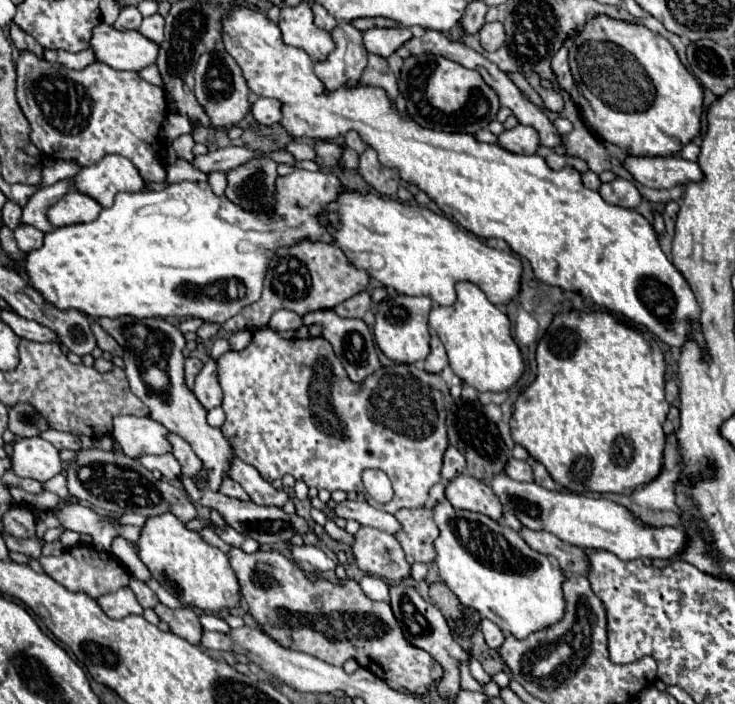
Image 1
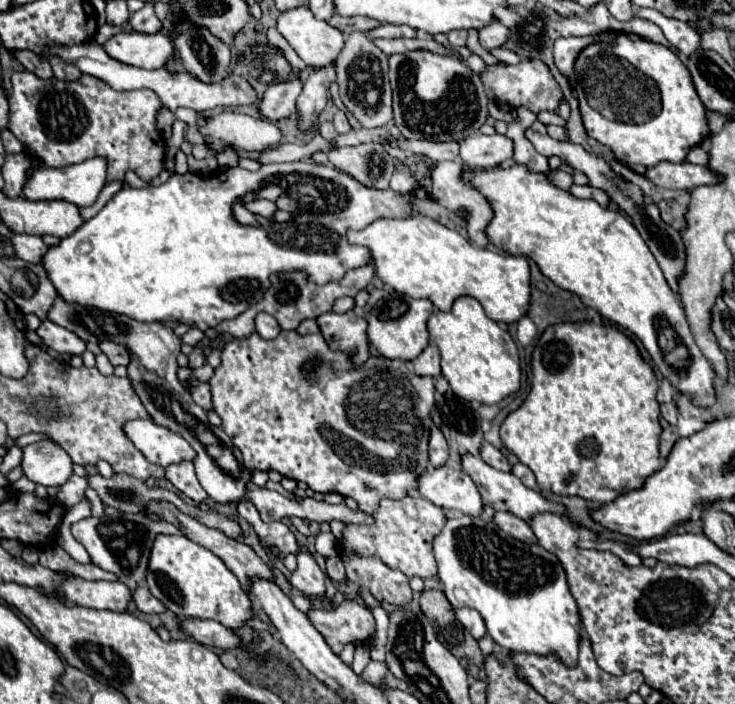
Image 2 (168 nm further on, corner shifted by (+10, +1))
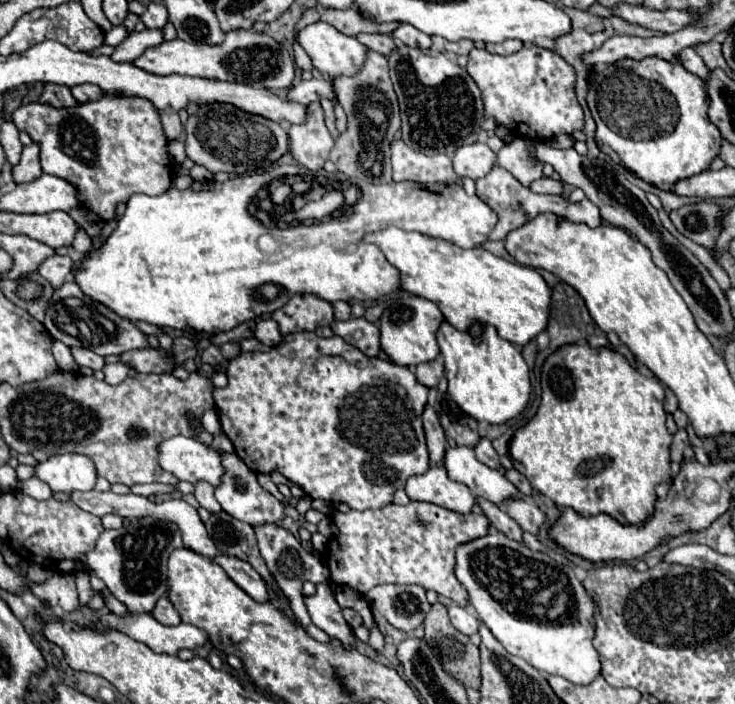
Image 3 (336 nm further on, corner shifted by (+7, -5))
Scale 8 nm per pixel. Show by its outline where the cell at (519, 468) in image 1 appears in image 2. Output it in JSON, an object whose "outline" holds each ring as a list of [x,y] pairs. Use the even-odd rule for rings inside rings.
{"outline":[[[482,443],[482,449],[480,449],[480,457],[494,469],[500,469],[500,471],[510,471],[510,463],[508,459],[490,443]]]}

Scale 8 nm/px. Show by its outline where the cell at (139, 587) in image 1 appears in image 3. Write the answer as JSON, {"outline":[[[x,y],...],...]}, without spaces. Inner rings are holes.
{"outline":[[[167,597],[159,599],[159,603],[155,603],[151,615],[153,615],[159,623],[163,623],[163,625],[179,625],[179,623],[181,623],[179,613],[173,609],[173,605],[169,603]]]}

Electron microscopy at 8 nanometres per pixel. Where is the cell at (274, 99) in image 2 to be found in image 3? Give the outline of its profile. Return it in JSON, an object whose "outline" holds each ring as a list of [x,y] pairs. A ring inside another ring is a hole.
{"outline":[[[309,79],[309,81],[301,81],[297,85],[293,85],[287,93],[287,99],[297,101],[297,103],[311,103],[311,101],[319,101],[323,97],[331,99],[333,93],[333,83],[329,81],[319,81],[319,79]]]}

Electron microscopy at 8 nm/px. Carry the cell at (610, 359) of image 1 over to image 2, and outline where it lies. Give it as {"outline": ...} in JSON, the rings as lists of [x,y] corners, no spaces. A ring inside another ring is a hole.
{"outline":[[[562,323],[562,325],[552,325],[548,327],[536,347],[534,347],[534,353],[532,353],[532,373],[534,373],[534,379],[532,379],[532,391],[530,395],[526,397],[526,401],[516,409],[512,411],[506,421],[502,423],[500,427],[500,437],[502,437],[502,443],[520,459],[520,463],[528,465],[532,469],[532,473],[536,475],[536,483],[542,491],[550,491],[554,495],[576,495],[576,497],[582,497],[586,501],[600,501],[600,503],[606,503],[610,501],[610,491],[622,495],[622,493],[630,493],[630,491],[636,491],[644,485],[644,481],[662,467],[660,463],[660,453],[658,453],[658,439],[660,439],[660,433],[662,433],[662,427],[658,423],[660,419],[660,405],[656,401],[656,391],[658,391],[658,381],[656,381],[656,375],[652,371],[652,367],[640,357],[636,345],[620,331],[616,329],[614,325],[596,325],[596,323]]]}

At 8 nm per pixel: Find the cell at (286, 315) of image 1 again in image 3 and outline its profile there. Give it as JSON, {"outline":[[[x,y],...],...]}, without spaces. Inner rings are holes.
{"outline":[[[263,319],[255,327],[255,337],[267,347],[275,347],[281,341],[281,331],[273,319]]]}

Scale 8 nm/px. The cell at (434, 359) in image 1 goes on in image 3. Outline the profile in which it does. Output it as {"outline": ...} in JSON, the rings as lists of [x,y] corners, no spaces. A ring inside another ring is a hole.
{"outline":[[[439,359],[431,363],[421,363],[415,367],[415,377],[425,387],[437,387],[439,379],[443,377],[443,363]]]}

